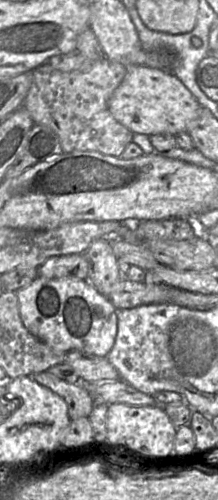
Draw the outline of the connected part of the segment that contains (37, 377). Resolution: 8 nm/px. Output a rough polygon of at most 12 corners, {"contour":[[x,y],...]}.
{"contour":[[48,371],[30,377],[65,400],[71,421],[90,416],[87,385],[67,383]]}

